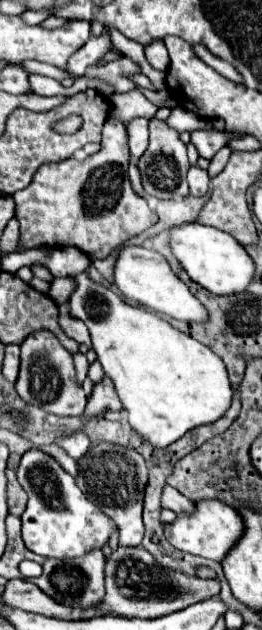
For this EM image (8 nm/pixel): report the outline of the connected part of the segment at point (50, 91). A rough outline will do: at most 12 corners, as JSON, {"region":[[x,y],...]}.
{"region":[[31,73],[32,91],[39,96],[72,96],[85,88],[95,88],[103,96],[113,92],[107,84],[79,78],[71,87],[55,79]]}

